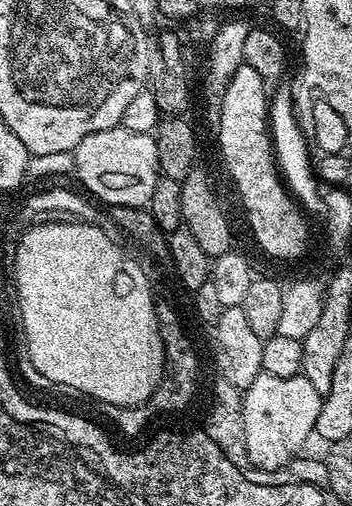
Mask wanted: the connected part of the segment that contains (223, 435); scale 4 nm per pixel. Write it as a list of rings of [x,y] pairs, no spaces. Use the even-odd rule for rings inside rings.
[[[217,379],[218,382],[212,388],[212,405],[208,408],[208,413],[204,416],[202,430],[213,442],[238,466],[238,470],[250,482],[258,486],[290,486],[291,484],[309,484],[315,488],[324,488],[328,483],[328,466],[323,459],[315,460],[307,454],[301,455],[295,462],[282,466],[273,472],[267,472],[261,468],[255,468],[250,462],[248,451],[246,450],[246,430],[244,429],[244,398],[241,389],[230,386],[226,379]]]

